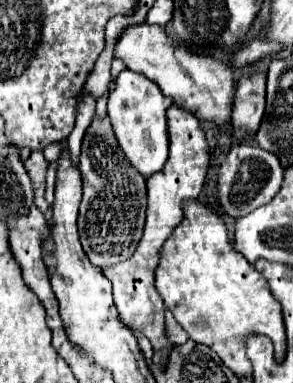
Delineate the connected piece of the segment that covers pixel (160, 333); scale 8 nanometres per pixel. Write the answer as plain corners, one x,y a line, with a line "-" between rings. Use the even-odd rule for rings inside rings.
170,106
168,112
168,134
170,134
170,156
166,160
166,166
152,174
148,178
148,210
146,210
146,226
142,240
136,246
136,252
126,262
120,262
116,266
110,266
108,270
102,270
106,278
110,278
114,286
114,304
118,308
120,322
128,326
132,332
138,332
146,336
154,348
154,352
160,354
160,362
166,360
166,356
172,352
172,342
166,334
166,322
164,322
164,300
154,288
154,276
156,268
160,264
160,250
164,242
174,232
174,226
182,222
184,214
184,200
196,200
202,192
208,164
210,164
210,148
204,136
204,130
200,128
198,118
192,112
182,110
180,106

